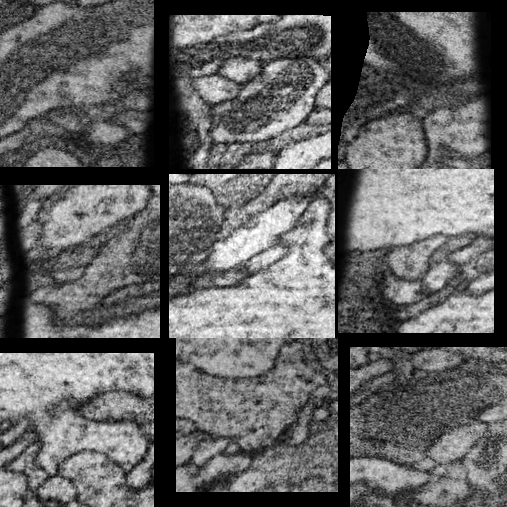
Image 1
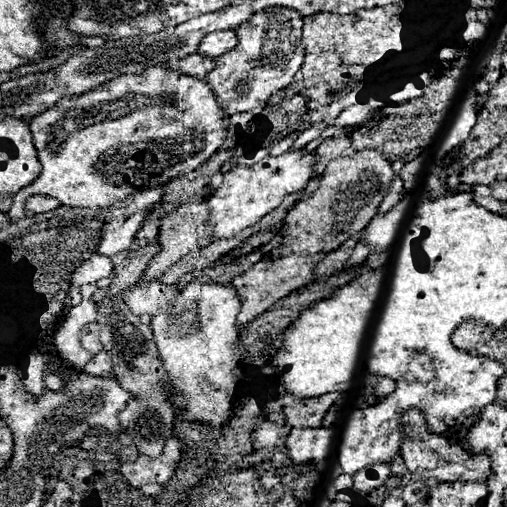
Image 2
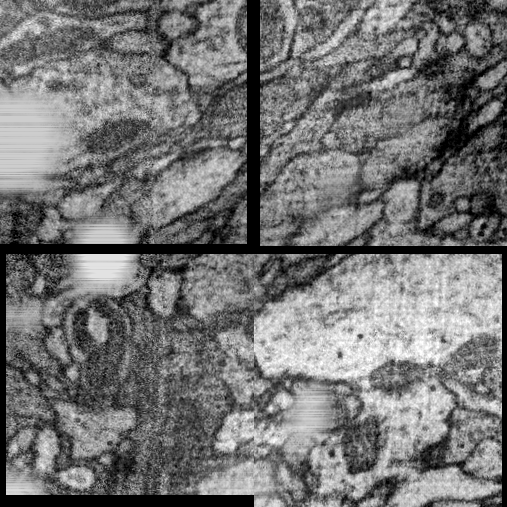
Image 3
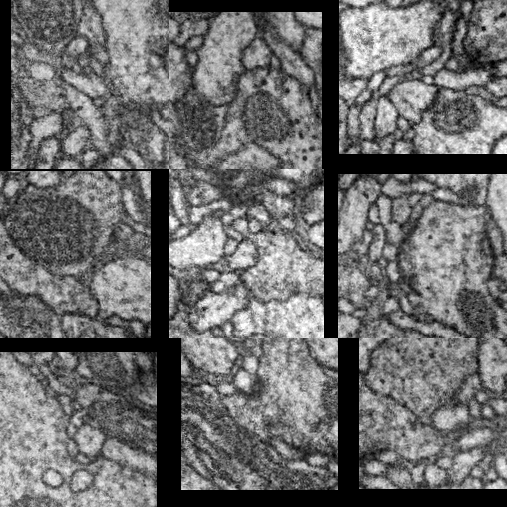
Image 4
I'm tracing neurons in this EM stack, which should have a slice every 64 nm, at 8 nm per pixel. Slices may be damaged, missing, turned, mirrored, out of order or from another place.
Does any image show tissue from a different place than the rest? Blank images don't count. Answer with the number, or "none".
4

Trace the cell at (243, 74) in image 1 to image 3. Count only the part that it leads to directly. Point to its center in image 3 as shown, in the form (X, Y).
(171, 26)

